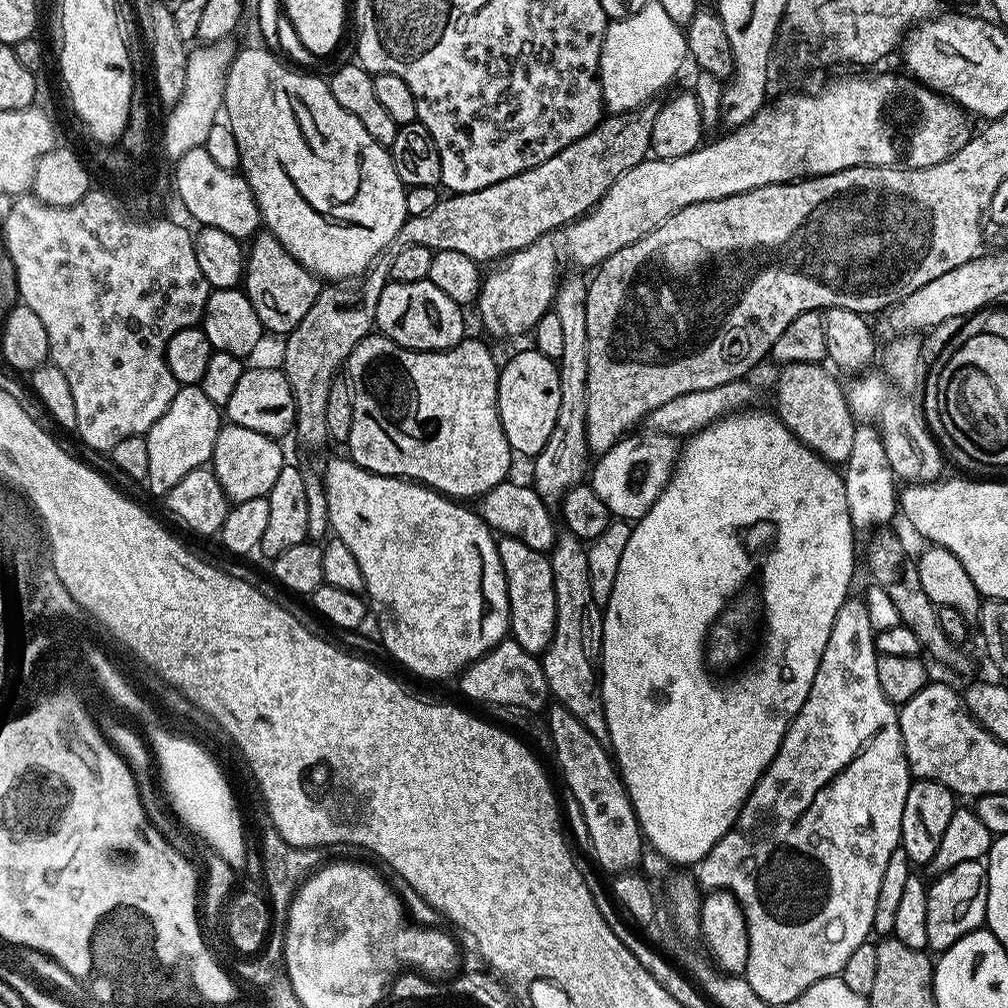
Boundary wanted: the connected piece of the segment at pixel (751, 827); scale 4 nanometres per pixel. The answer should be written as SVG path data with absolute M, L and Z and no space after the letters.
M849 598L838 610L834 618L834 626L830 630L830 638L826 642L826 650L822 650L822 658L818 662L818 670L814 674L814 682L810 686L810 694L792 720L792 725L780 743L778 754L770 762L768 769L758 778L754 790L746 798L740 811L740 817L734 827L716 843L714 850L706 854L706 858L698 865L698 884L701 889L715 890L726 888L738 898L744 911L748 937L750 938L750 954L748 955L748 971L746 979L769 1006L783 1006L802 990L814 986L822 978L840 975L846 966L846 958L858 950L873 935L874 905L878 903L878 890L882 887L882 873L886 870L886 862L890 862L890 854L900 847L900 831L902 830L902 806L906 806L906 794L914 779L906 762L906 754L902 746L902 730L897 705L891 704L882 694L882 686L878 686L878 666L876 661L876 637L872 628L872 612L860 600Z

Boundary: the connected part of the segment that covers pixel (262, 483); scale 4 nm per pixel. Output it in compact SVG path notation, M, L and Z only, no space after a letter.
M225 423L221 427L214 442L210 467L229 501L241 504L250 498L267 497L286 463L283 450L276 444L279 443L273 437L258 430L246 430L246 426Z

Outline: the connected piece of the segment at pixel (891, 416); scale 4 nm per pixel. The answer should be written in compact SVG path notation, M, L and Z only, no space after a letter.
M879 371L871 372L847 381L846 393L852 417L857 422L871 422L880 429L880 437L886 446L886 458L897 481L927 484L941 479L945 475L946 457L928 428L917 401L915 404L908 397L911 395L900 391L887 376Z

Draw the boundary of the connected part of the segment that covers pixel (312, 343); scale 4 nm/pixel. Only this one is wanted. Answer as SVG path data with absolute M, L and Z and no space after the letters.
M380 258L359 279L323 287L306 317L285 337L286 358L282 371L287 374L287 380L294 390L294 436L304 446L318 448L329 443L326 415L330 386L337 379L337 371L339 368L341 371L354 346L373 331L380 291L389 279L388 266L389 261Z

